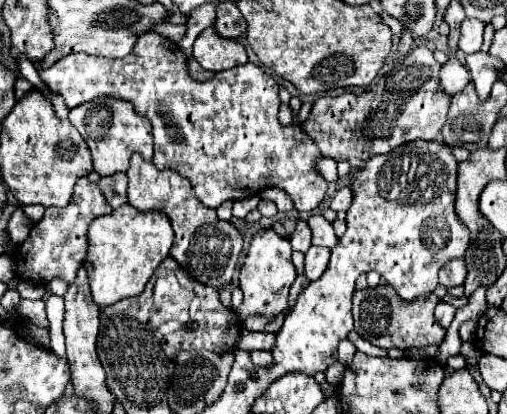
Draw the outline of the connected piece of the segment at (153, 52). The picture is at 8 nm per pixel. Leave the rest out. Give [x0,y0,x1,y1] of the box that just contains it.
[39,33,327,213]

